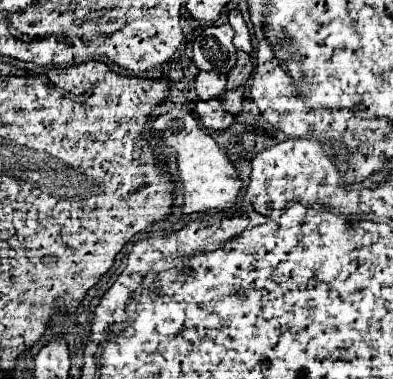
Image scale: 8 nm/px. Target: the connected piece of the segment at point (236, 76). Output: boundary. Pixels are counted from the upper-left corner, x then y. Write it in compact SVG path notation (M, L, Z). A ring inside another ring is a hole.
M237 52L237 64L231 70L231 74L227 76L227 88L235 90L235 88L247 84L251 72L253 72L253 56L245 54L245 52Z

